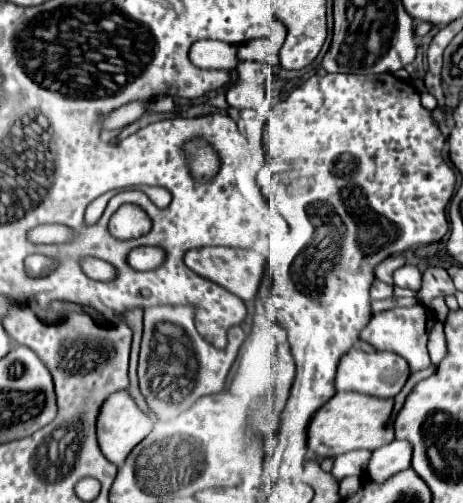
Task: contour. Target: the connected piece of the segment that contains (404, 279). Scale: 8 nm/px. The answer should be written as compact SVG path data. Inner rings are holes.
M404 265L394 271L394 285L418 291L422 285L422 273L418 271L416 265Z

